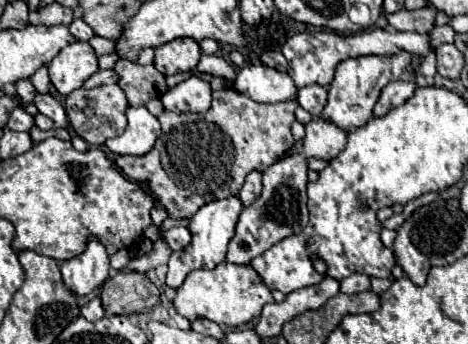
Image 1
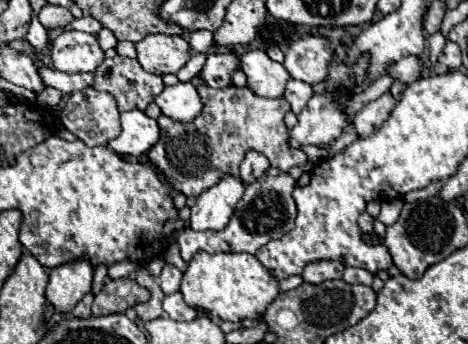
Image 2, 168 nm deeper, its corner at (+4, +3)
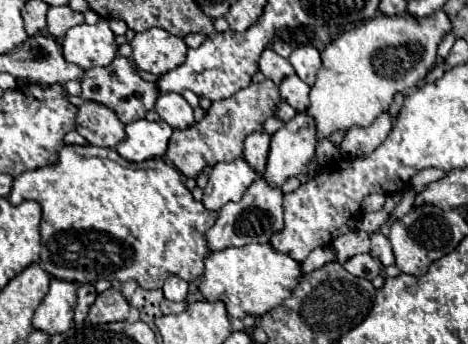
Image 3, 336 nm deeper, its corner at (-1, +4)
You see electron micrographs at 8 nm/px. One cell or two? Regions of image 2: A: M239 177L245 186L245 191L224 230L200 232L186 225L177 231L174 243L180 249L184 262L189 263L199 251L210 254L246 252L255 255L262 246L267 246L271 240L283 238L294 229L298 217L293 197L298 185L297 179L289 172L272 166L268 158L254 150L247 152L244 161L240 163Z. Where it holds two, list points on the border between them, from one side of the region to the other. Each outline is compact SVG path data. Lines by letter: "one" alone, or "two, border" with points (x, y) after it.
A: two, border (271, 165), (254, 181), (245, 186)

